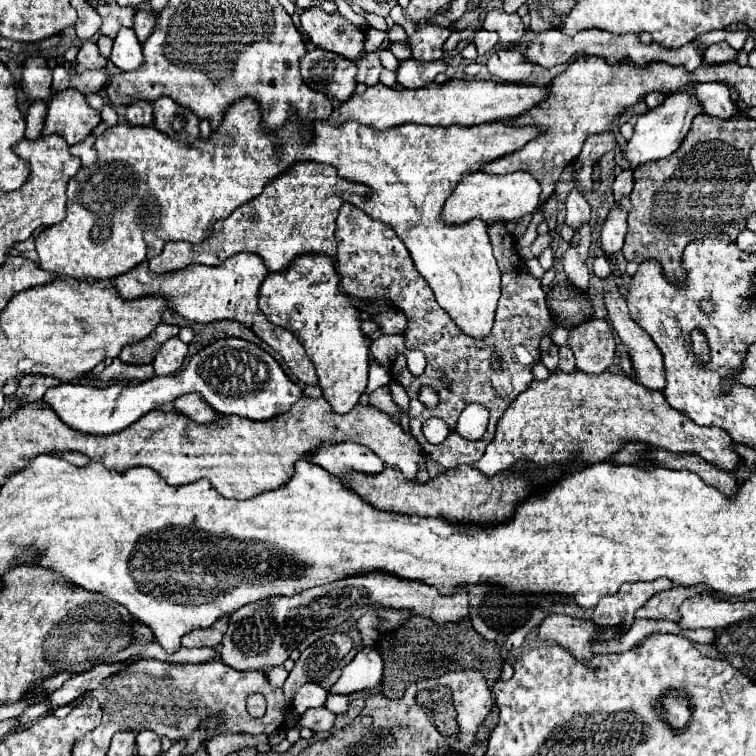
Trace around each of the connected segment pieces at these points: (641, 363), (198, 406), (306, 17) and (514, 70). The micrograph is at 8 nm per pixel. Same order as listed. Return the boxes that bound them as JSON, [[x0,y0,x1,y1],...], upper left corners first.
[[605,277,665,389],[177,393,217,423],[299,9,363,61],[487,49,533,83]]

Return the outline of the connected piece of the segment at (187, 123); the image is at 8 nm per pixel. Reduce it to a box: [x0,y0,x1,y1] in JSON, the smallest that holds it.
[153,97,199,143]

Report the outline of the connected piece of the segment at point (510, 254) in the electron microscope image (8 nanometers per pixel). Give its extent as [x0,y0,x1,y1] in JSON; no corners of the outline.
[337,203,557,469]

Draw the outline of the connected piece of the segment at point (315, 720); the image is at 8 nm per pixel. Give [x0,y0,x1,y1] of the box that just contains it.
[299,707,335,733]

